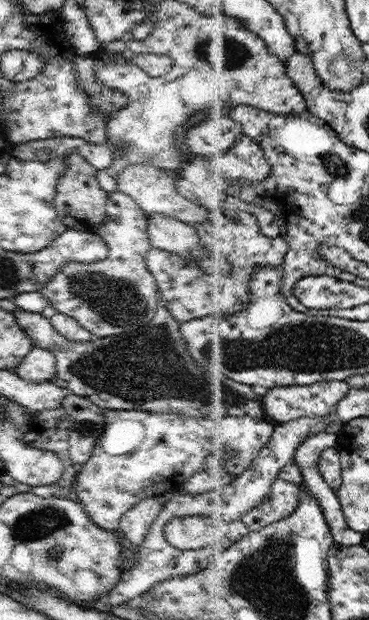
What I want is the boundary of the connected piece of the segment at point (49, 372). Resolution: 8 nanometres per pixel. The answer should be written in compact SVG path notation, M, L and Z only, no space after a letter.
M32 347L26 354L20 366L16 368L16 374L24 381L30 383L44 383L50 381L56 373L55 355L47 349Z

